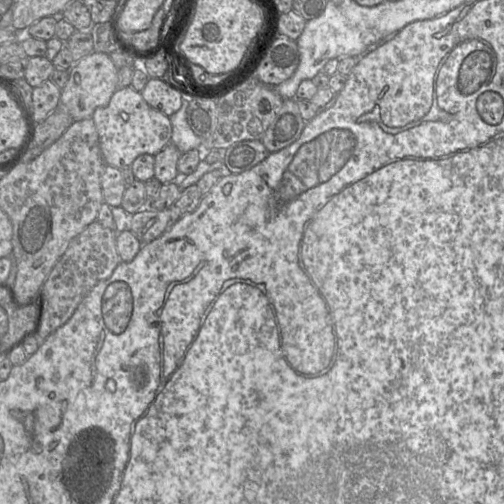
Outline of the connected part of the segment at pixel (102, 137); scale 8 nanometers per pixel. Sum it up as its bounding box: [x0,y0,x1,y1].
[91,86,172,169]

